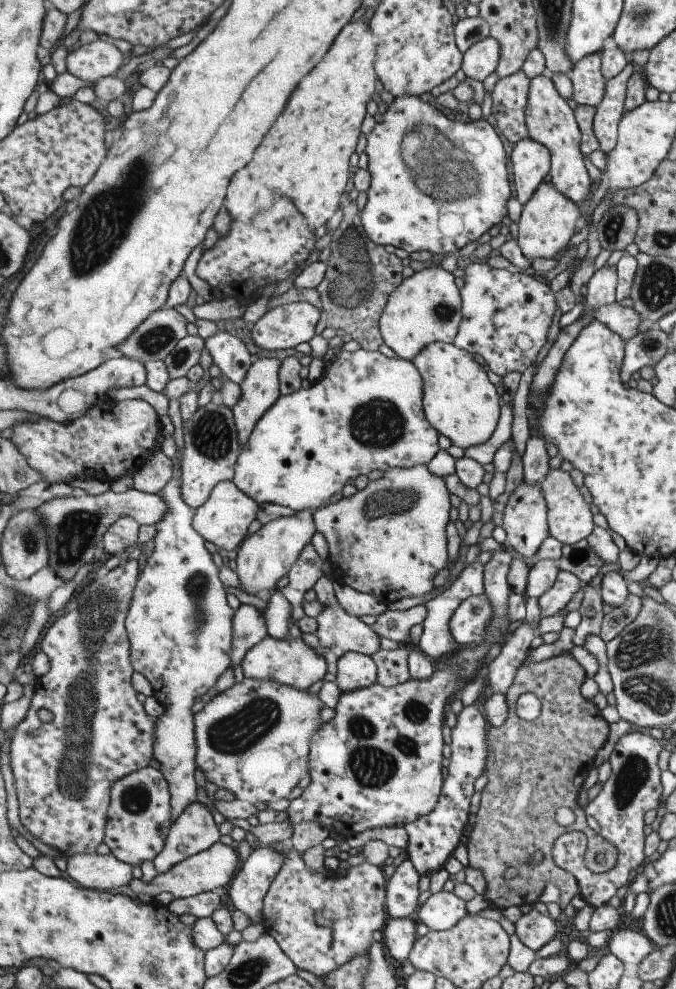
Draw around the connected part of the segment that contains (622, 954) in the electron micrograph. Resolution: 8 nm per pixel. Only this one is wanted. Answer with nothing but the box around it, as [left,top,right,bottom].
[608,928,654,965]

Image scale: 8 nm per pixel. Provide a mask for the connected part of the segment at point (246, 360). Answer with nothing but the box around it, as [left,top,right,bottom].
[205,331,252,384]

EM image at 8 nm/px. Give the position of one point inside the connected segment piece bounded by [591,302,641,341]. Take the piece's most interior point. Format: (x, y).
(623, 321)

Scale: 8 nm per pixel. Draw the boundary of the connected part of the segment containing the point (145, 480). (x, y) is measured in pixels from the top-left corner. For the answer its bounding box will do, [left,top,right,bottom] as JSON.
[134,450,172,495]

